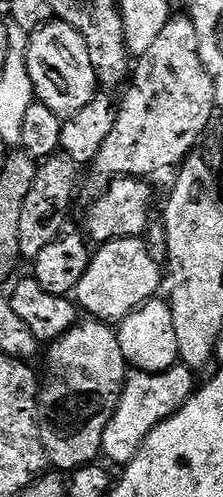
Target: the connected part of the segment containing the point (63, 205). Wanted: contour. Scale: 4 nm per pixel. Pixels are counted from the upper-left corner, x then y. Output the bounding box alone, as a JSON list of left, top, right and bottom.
[19,155,79,263]

